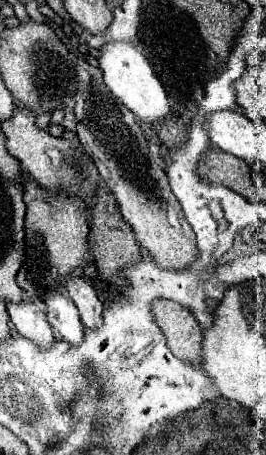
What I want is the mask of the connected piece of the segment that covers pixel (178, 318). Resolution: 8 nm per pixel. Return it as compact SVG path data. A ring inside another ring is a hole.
M158 298L152 302L152 314L170 350L178 354L178 358L198 366L198 354L202 354L202 328L190 310L172 300Z

